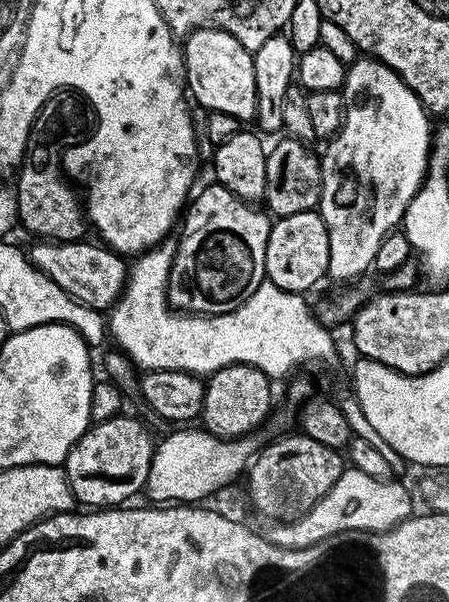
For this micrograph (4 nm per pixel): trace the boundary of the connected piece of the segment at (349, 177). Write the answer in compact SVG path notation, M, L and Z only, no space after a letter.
M368 56L358 57L357 61L348 63L345 72L345 84L340 89L341 97L345 100L345 115L341 121L341 127L337 129L334 138L328 139L325 154L320 155L321 159L321 175L323 176L323 188L321 189L321 205L319 213L323 216L323 220L327 224L327 236L331 240L331 260L329 261L328 277L334 278L337 282L345 282L341 284L349 284L352 278L357 278L365 269L370 269L375 260L375 252L379 252L379 244L383 244L383 240L394 230L402 225L405 217L405 209L407 204L415 196L415 192L421 186L421 181L425 178L425 169L429 167L429 148L431 145L431 115L425 109L425 105L419 100L419 96L415 96L415 92L403 81L403 79L395 73L387 64L380 62L378 58L370 58Z

